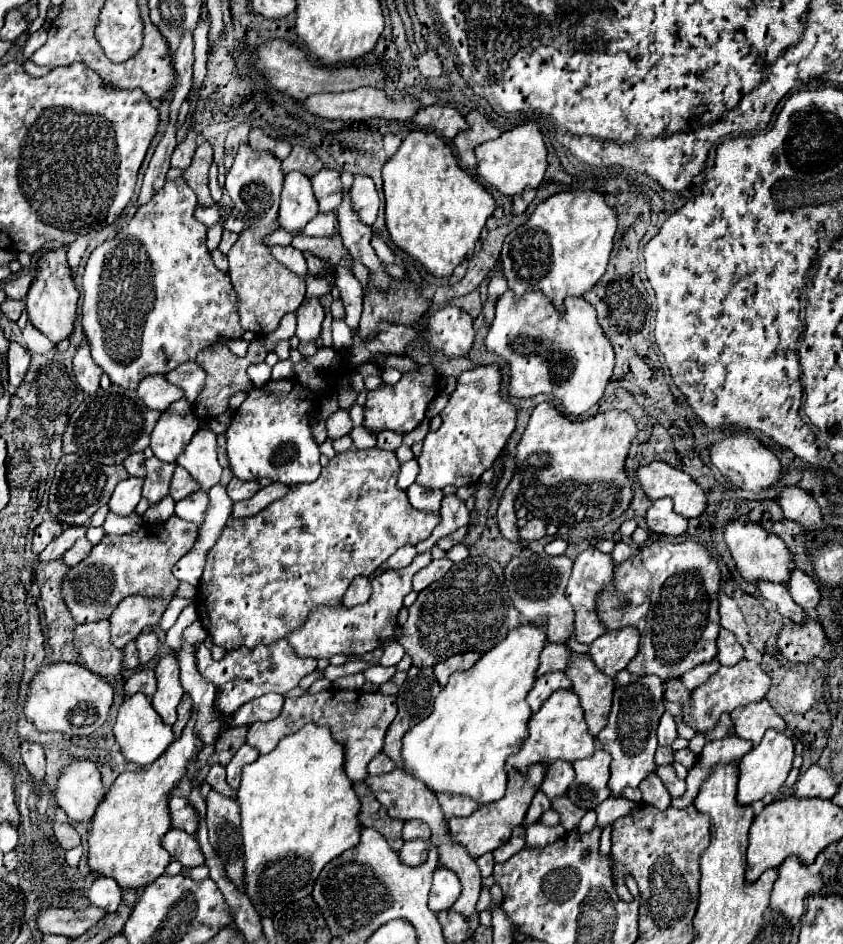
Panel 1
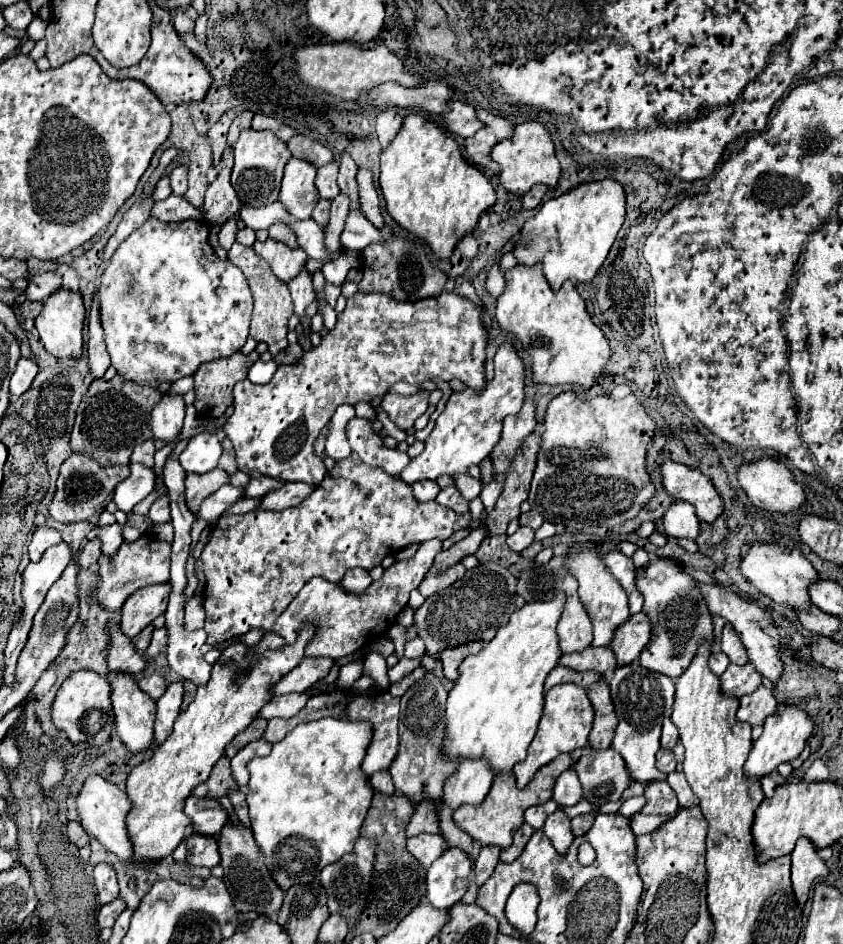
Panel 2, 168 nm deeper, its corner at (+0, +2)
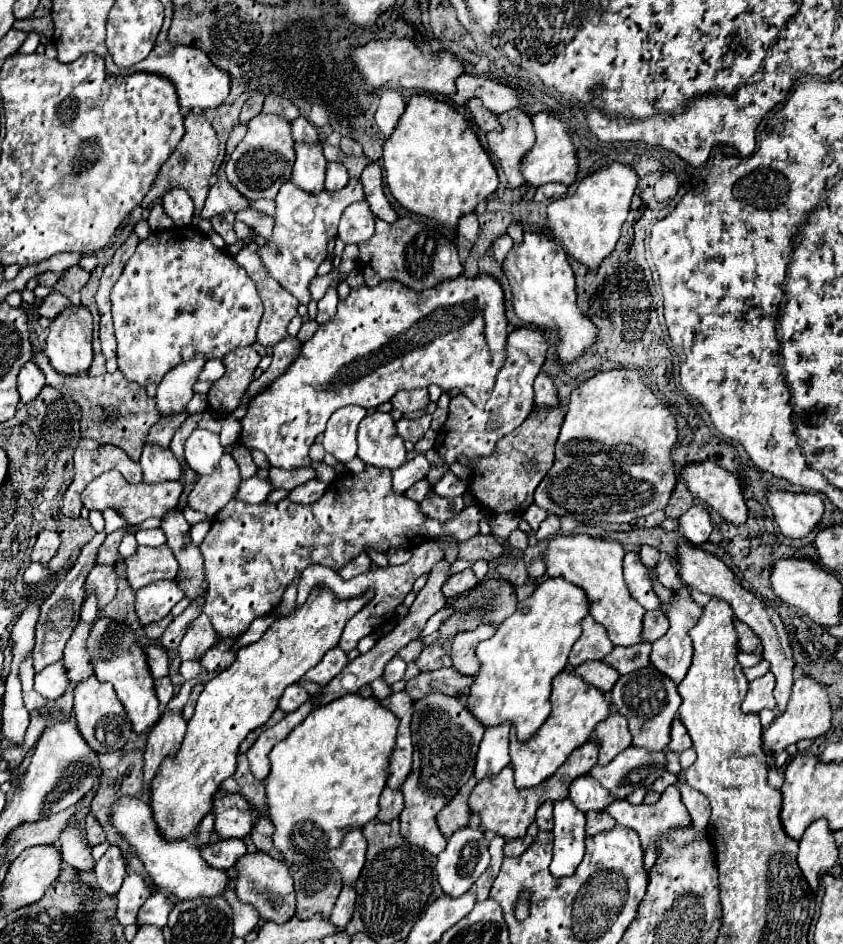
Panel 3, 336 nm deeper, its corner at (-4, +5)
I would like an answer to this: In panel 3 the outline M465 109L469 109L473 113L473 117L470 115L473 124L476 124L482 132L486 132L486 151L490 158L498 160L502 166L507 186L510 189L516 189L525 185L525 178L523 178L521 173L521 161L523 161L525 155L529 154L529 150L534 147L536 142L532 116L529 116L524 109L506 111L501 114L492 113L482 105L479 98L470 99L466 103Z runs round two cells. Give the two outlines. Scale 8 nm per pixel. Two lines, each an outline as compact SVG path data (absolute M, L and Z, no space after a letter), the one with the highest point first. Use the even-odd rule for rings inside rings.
M479 98L470 99L466 103L465 109L469 109L473 113L473 117L470 115L470 119L482 132L502 131L503 127L498 119L499 114L489 111L489 109L482 105Z
M517 109L499 114L498 119L503 129L486 132L486 151L502 166L507 186L516 189L526 184L521 161L536 142L532 116L524 109Z

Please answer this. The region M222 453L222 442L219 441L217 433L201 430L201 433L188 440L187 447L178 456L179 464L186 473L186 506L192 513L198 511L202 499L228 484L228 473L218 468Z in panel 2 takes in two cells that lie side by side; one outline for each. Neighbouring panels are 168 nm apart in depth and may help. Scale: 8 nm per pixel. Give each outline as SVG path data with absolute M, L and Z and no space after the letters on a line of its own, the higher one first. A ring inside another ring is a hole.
M201 430L201 433L188 440L187 447L178 456L178 461L185 473L206 474L218 467L222 453L222 442L217 433Z
M218 467L206 474L186 473L184 481L186 506L192 513L196 513L202 499L213 494L224 484L228 484L229 478L228 473Z

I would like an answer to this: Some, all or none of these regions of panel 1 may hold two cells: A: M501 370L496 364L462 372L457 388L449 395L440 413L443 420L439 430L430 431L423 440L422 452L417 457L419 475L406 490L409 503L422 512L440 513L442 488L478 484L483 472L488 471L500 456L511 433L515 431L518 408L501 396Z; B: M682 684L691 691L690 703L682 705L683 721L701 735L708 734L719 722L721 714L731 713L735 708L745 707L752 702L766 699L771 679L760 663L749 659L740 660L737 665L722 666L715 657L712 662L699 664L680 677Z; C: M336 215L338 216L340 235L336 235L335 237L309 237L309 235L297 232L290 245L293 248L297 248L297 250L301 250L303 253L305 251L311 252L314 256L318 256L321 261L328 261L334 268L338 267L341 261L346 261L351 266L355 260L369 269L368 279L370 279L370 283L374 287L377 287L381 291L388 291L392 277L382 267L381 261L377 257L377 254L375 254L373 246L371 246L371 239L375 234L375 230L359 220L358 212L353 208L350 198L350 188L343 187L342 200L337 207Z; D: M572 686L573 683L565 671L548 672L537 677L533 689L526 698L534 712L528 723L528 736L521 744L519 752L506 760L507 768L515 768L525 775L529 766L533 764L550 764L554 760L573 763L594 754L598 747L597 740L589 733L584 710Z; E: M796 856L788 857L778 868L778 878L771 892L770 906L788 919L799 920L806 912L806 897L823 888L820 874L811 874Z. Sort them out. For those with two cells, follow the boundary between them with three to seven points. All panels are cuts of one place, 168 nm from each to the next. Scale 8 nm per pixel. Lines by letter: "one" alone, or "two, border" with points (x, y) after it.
A: two, border (415, 483), (423, 487), (440, 490)
B: two, border (721, 664), (715, 672), (691, 691)
C: two, border (340, 235), (342, 243), (353, 261)
D: two, border (571, 689), (557, 689), (534, 713)
E: one

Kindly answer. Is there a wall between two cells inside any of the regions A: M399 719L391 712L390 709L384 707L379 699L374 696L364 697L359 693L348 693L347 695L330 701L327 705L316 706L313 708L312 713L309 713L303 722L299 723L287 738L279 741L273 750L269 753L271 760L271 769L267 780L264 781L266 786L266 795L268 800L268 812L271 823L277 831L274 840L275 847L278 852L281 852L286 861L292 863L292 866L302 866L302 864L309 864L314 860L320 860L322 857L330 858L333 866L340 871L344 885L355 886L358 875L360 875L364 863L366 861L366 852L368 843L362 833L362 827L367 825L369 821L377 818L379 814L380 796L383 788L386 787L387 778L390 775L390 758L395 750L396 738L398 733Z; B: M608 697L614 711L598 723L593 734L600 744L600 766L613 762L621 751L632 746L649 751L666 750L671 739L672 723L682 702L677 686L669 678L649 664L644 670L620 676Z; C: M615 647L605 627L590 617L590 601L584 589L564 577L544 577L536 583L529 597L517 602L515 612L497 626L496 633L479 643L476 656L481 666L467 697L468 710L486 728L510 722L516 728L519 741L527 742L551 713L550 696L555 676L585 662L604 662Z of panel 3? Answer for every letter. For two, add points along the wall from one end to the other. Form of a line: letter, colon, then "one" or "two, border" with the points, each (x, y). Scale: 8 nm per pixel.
A: two, border (361, 828), (353, 827), (341, 839), (340, 843), (326, 855)
B: two, border (614, 711), (627, 722), (632, 745)
C: two, border (589, 616), (581, 622), (580, 637), (572, 645), (568, 654), (567, 668)

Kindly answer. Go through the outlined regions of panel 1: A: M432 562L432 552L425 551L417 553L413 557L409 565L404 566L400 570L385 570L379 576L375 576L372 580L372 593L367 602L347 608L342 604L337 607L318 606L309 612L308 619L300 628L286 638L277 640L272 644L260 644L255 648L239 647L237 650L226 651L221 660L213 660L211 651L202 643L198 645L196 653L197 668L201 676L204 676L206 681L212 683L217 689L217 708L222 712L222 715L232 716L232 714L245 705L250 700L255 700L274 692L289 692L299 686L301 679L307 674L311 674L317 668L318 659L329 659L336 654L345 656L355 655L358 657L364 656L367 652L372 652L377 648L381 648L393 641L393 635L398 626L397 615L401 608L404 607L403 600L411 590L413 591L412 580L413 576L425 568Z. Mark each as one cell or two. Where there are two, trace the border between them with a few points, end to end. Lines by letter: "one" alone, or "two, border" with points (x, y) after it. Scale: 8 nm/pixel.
A: two, border (284, 638), (300, 657), (310, 656), (317, 659)

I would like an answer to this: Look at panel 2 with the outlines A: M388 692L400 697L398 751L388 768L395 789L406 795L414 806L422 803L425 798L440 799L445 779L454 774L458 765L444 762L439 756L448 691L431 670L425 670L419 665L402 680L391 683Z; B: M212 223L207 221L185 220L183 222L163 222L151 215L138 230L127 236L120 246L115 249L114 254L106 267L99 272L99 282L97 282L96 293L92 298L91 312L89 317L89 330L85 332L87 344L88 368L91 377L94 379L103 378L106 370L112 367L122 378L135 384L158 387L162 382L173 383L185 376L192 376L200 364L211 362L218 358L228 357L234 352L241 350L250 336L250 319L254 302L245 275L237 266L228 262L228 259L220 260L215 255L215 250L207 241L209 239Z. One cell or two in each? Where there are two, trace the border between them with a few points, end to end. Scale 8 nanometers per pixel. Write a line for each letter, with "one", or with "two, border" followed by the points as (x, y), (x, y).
A: two, border (426, 670), (413, 683), (401, 697)
B: two, border (95, 295), (98, 318), (110, 366)

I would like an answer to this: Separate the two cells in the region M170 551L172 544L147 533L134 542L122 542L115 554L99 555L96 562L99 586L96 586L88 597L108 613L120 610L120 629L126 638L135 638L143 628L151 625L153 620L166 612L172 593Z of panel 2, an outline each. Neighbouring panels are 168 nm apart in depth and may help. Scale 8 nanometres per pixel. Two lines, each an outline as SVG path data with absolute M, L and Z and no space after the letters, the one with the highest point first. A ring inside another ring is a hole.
M147 533L134 542L122 542L115 554L101 553L96 562L99 586L96 586L88 597L103 610L114 613L122 608L125 600L136 590L151 584L170 583L170 551L172 544Z
M170 583L151 584L136 590L120 608L120 629L126 638L133 639L143 628L166 612L169 596L172 593Z

